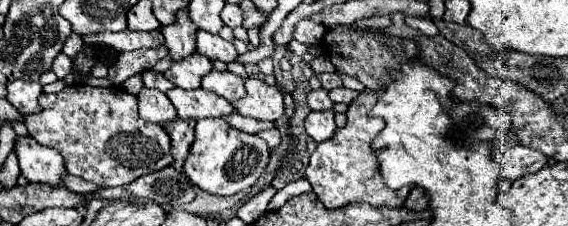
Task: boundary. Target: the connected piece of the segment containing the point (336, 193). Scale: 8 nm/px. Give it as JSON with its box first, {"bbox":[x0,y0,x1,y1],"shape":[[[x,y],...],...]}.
{"bbox":[306,92,414,208],"shape":[[[360,92],[358,98],[348,106],[346,126],[342,130],[336,130],[336,134],[330,140],[320,142],[310,156],[306,178],[326,208],[340,208],[352,202],[366,202],[374,208],[400,208],[404,206],[410,190],[414,188],[404,186],[398,190],[390,190],[388,186],[384,186],[382,176],[378,174],[378,160],[372,148],[372,140],[384,128],[384,120],[370,116],[370,108],[376,104],[378,96],[380,92]]]}

